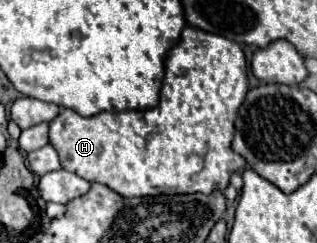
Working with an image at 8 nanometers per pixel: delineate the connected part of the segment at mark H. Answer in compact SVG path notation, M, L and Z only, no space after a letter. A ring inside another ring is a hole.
M185 27L183 33L181 33L181 39L179 43L167 53L167 59L165 59L165 79L163 79L163 87L161 87L161 101L157 107L149 109L149 111L123 111L123 113L97 113L93 117L81 117L77 111L73 109L63 109L53 121L51 121L51 129L49 129L49 139L51 139L51 145L57 149L59 153L59 159L61 159L61 165L63 169L67 171L73 171L77 173L79 177L91 181L91 183L103 183L107 187L111 187L115 193L123 195L123 197L143 197L143 195L181 195L181 193L205 193L209 195L211 191L219 189L223 191L227 185L229 185L229 177L237 171L243 171L245 169L245 159L235 153L231 149L231 141L233 141L233 135L235 135L235 119L237 119L237 111L245 99L249 91L249 79L247 79L247 61L245 61L245 55L243 55L243 49L235 43L235 41L229 41L221 35L215 35L215 33L205 33L197 27Z

